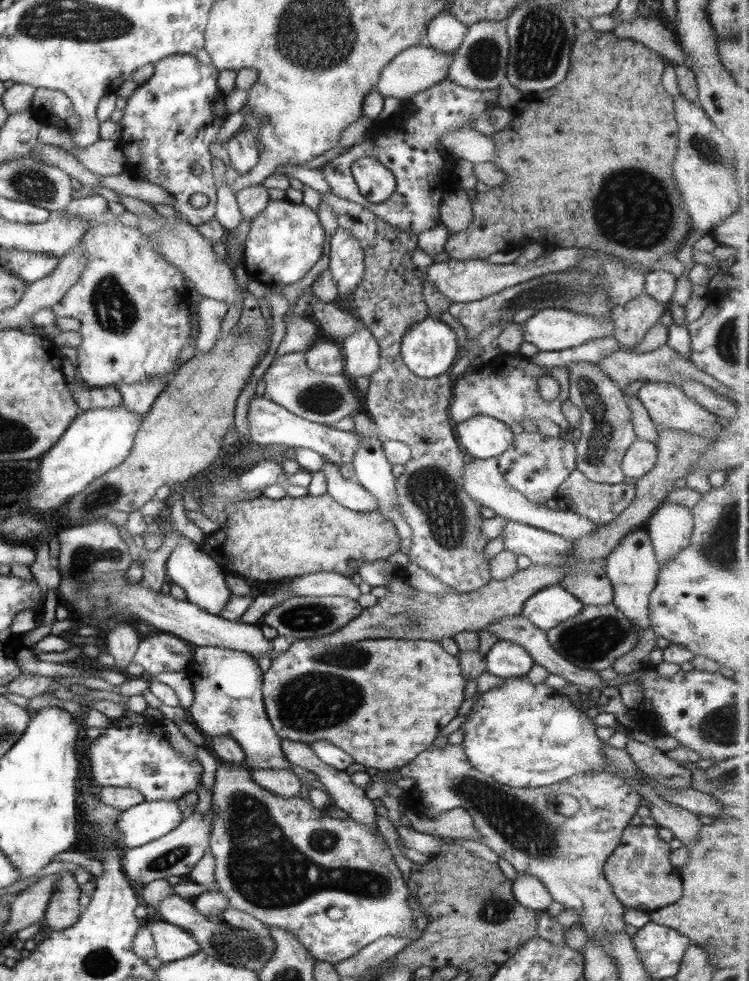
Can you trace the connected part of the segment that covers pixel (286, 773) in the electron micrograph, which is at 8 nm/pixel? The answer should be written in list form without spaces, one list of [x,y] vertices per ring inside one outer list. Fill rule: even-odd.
[[[251,770],[251,777],[256,784],[273,792],[276,796],[290,798],[299,795],[302,784],[296,773],[292,770]]]

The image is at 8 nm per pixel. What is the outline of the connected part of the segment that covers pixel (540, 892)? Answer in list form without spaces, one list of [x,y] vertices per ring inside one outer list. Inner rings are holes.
[[[518,874],[512,881],[513,895],[516,900],[536,913],[546,912],[553,898],[549,890],[534,876]]]

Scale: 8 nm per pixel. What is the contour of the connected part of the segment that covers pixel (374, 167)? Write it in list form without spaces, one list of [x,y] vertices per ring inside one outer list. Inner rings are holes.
[[[366,156],[356,160],[352,164],[351,174],[356,181],[360,196],[374,204],[388,200],[396,190],[394,174],[371,157]]]

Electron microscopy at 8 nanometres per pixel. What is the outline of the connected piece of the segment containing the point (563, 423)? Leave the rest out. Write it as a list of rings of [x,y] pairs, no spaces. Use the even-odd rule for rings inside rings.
[[[504,352],[476,369],[468,369],[464,375],[466,377],[459,382],[454,393],[454,400],[449,406],[449,415],[452,421],[464,422],[476,415],[486,415],[501,420],[510,427],[511,425],[522,424],[524,420],[538,422],[547,418],[561,426],[565,431],[572,429],[561,411],[562,402],[568,399],[570,390],[567,367],[546,368],[534,364],[531,359],[520,354]],[[548,375],[557,379],[557,383],[561,387],[560,394],[551,401],[542,398],[538,392],[539,379]]]

